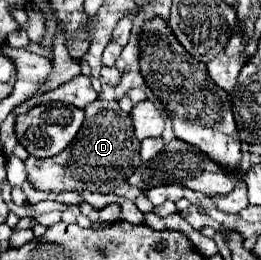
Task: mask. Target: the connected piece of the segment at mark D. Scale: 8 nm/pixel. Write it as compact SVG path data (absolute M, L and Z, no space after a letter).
M95 100L85 106L85 122L75 136L75 140L55 158L35 158L25 160L27 180L45 192L63 190L89 190L99 194L109 194L113 188L127 182L127 178L141 164L139 140L133 132L133 122L127 112L119 108L117 102Z

